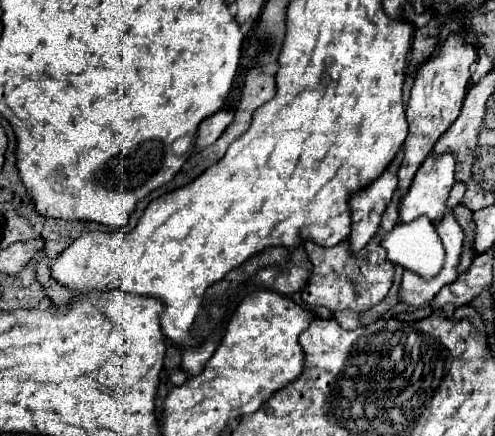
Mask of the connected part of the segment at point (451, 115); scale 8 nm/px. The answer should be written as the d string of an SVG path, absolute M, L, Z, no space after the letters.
M460 28L458 32L450 34L442 46L440 52L432 58L428 58L420 70L416 70L416 78L414 78L414 86L412 86L412 94L406 106L406 118L410 124L410 132L406 136L404 142L404 158L398 170L398 194L394 194L394 200L388 206L388 212L384 212L382 218L382 226L378 232L390 232L396 222L398 222L398 202L404 196L404 192L410 188L410 182L418 170L418 166L424 162L424 158L432 152L436 140L442 136L442 132L448 130L448 126L452 124L452 120L458 118L464 96L466 96L466 88L470 82L470 66L476 62L478 54L476 54L476 46L472 42L466 40L466 32L464 28Z

